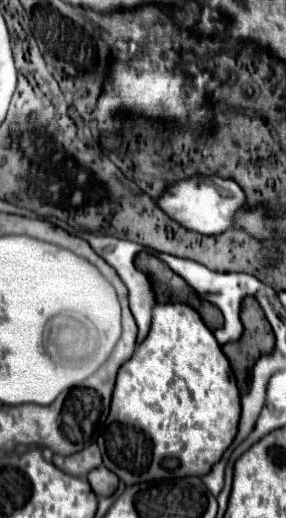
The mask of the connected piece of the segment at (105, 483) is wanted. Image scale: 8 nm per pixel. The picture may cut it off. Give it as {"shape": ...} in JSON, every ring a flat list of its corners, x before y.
{"shape":[[100,466,100,468,94,468,92,472,88,472,88,482,94,490,94,494,98,498,102,496,110,496,114,494,114,490,118,488,118,476,112,474,108,468]]}

